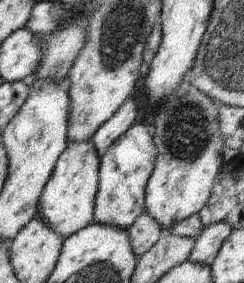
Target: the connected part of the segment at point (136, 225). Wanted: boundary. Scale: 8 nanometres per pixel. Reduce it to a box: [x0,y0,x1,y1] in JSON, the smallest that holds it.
[126,212,163,258]

